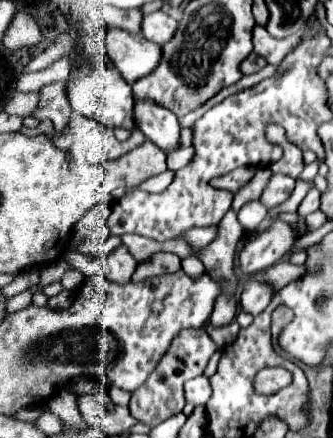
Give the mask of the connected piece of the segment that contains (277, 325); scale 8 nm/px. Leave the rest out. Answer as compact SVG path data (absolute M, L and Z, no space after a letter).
M284 305L278 306L272 313L272 343L277 354L284 353L284 350L279 345L278 338L284 327L286 327L289 322L293 320L293 317L294 313L292 310Z

